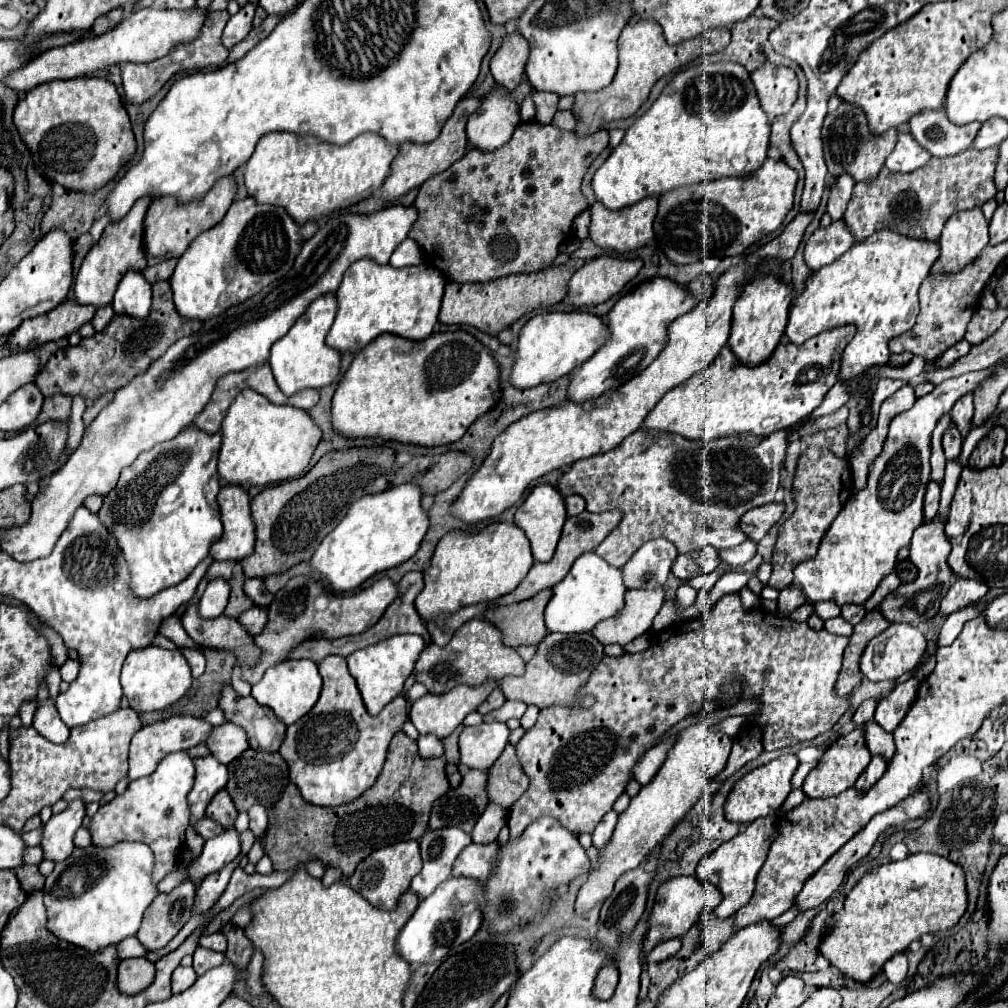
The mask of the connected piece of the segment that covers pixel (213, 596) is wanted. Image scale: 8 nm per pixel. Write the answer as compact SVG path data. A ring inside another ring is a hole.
M222 579L210 581L204 595L198 601L198 615L202 619L214 619L222 615L224 607L228 605L228 597L230 597L228 581L222 581Z

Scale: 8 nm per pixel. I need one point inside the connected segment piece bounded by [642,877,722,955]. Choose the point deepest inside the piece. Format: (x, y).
(680, 903)

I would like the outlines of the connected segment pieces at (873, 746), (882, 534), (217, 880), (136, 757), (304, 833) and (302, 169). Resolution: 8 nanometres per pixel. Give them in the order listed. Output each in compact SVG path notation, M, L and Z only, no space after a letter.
M868 721L862 725L862 729L866 731L866 745L870 749L872 755L880 755L880 757L886 757L886 763L894 757L894 739L892 739L892 733L886 733L878 723L874 721Z
M1000 363L936 385L936 389L920 397L910 411L892 419L888 441L880 457L872 463L866 489L858 491L854 501L842 507L832 527L826 531L818 555L794 569L796 585L812 603L832 599L840 607L848 603L864 605L880 581L896 569L898 551L910 545L914 529L924 521L924 491L930 481L930 435L942 415L950 413L954 403L966 393L974 393L978 383L986 381L998 365Z
M240 853L230 865L226 865L226 867L220 869L218 873L208 875L208 877L200 883L200 887L198 887L198 891L196 891L196 901L194 901L194 913L208 911L208 909L220 899L220 895L224 893L230 877L232 877L232 871L240 865L242 859L244 859L244 853Z
M176 715L176 717L170 717L168 721L158 721L158 723L152 723L148 727L142 727L134 737L132 737L132 743L130 743L130 769L128 769L128 783L144 777L144 775L150 775L154 773L156 765L160 763L160 759L172 751L182 751L182 749L190 749L190 747L196 747L198 743L206 743L206 739L210 737L210 731L214 727L204 721L204 719L198 719L198 717L190 717L190 715Z
M398 733L388 749L384 769L376 783L364 791L354 803L340 807L316 807L302 799L296 785L288 785L282 799L274 805L278 831L266 831L264 851L272 859L276 871L288 871L306 859L320 859L326 867L336 867L348 879L356 865L372 851L390 843L420 839L428 829L430 809L438 797L448 791L446 759L420 759L416 741L406 733Z
M268 133L266 137L262 137L262 141L258 141L256 151L246 163L244 183L246 183L248 195L254 197L258 203L282 205L290 213L290 217L302 225L306 221L318 221L320 217L330 215L342 207L350 207L368 199L388 179L390 165L396 155L398 155L398 149L390 145L384 137L374 133L362 133L358 139L346 145L322 143L322 141L316 141L314 137L298 137L292 133Z

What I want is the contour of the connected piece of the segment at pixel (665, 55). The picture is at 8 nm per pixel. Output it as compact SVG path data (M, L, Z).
M638 21L638 23L628 23L620 35L618 41L618 53L620 53L620 65L618 65L618 73L614 77L614 81L604 87L602 91L594 91L594 93L576 93L574 95L574 107L572 113L576 117L576 129L574 133L578 137L588 137L594 135L598 131L604 129L606 123L618 121L618 119L628 119L632 117L642 103L648 99L650 89L654 87L654 83L672 73L678 71L680 67L688 65L690 61L710 55L710 53L718 53L722 51L726 45L730 43L730 31L728 29L710 29L704 35L690 39L690 41L682 41L678 45L668 45L662 29L654 23L654 21Z

